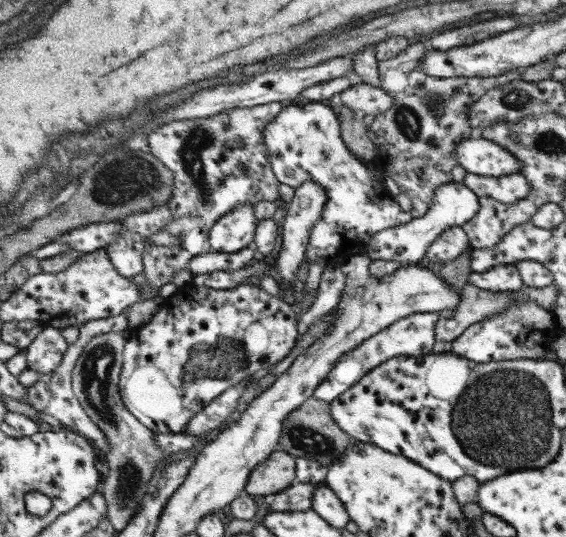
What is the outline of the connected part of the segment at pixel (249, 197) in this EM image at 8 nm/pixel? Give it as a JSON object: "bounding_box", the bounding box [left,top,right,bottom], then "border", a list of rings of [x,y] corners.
{"bounding_box":[144,102,286,292],"border":[[[270,102],[269,104],[263,104],[261,106],[233,108],[231,110],[225,110],[225,112],[215,114],[215,116],[211,116],[209,118],[191,118],[173,121],[169,124],[165,124],[156,128],[149,134],[148,146],[150,147],[150,152],[157,156],[159,160],[162,160],[167,166],[169,166],[169,168],[171,168],[171,170],[173,170],[173,172],[175,172],[173,196],[171,197],[171,201],[169,201],[168,204],[168,207],[171,209],[171,213],[173,214],[173,220],[167,228],[161,230],[157,235],[147,238],[148,245],[146,246],[144,253],[145,278],[154,291],[158,292],[163,285],[172,282],[173,273],[177,273],[177,271],[181,270],[188,270],[193,258],[212,251],[210,235],[212,233],[213,226],[215,226],[221,218],[225,217],[229,213],[232,213],[233,209],[237,209],[237,205],[241,205],[241,203],[253,203],[253,205],[256,205],[257,203],[264,200],[275,201],[277,199],[281,199],[279,196],[280,182],[279,179],[277,179],[275,171],[273,171],[271,161],[268,159],[269,149],[267,149],[267,143],[265,143],[264,131],[265,126],[267,126],[267,124],[271,124],[271,122],[273,122],[273,120],[275,120],[275,118],[281,114],[281,110],[283,110],[285,107],[286,106],[283,106],[281,102]]]}

